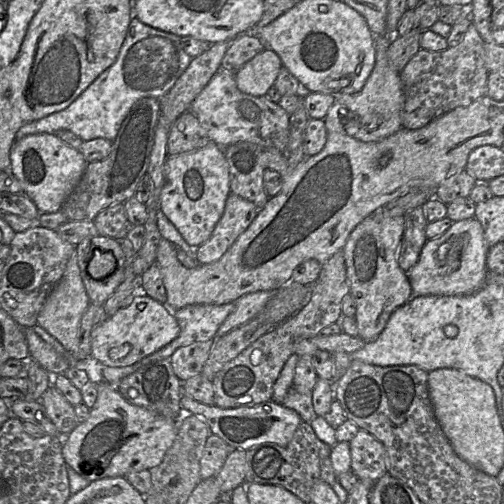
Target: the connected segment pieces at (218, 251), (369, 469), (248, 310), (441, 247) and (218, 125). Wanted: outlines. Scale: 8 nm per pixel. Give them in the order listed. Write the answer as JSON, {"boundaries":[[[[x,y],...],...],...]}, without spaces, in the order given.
{"boundaries":[[[[231,192],[210,238],[197,249],[197,261],[200,264],[211,264],[219,260],[248,229],[258,212],[254,203]]],[[[360,429],[355,437],[349,441],[351,453],[351,470],[359,479],[369,479],[373,483],[387,473],[386,449],[371,433]]],[[[257,291],[238,298],[234,311],[220,325],[216,336],[221,337],[255,318],[274,294],[275,291]]],[[[475,218],[454,222],[440,237],[428,240],[418,262],[407,271],[412,297],[471,295],[487,283],[488,246],[481,223]]],[[[221,67],[195,98],[191,112],[207,131],[211,142],[222,148],[245,141],[265,150],[283,153],[289,140],[290,115],[266,95],[255,97],[242,93],[236,85],[234,74]]]]}

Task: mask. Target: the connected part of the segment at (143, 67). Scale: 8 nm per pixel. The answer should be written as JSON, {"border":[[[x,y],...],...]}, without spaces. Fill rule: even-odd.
{"border":[[[133,16],[115,63],[95,79],[67,108],[23,125],[16,133],[15,142],[28,135],[55,134],[60,130],[69,130],[83,141],[96,138],[114,141],[124,119],[136,102],[146,97],[161,99],[189,67],[192,58],[182,49],[180,39],[181,37],[175,34],[148,26]]]}

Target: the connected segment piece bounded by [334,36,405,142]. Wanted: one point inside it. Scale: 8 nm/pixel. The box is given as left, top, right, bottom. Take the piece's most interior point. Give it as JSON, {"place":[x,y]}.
{"place":[377,108]}

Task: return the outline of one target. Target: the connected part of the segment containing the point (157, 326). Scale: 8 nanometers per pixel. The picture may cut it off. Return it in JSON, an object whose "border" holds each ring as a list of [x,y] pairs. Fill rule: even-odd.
{"border":[[[141,290],[134,296],[127,308],[118,310],[92,331],[91,356],[104,366],[133,365],[168,345],[178,337],[179,332],[180,327],[174,316],[174,311]]]}

